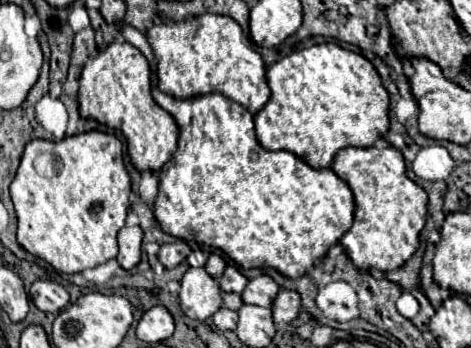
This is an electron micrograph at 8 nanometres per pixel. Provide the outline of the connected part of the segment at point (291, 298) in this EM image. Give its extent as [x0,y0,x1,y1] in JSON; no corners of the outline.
[271,290,301,322]

